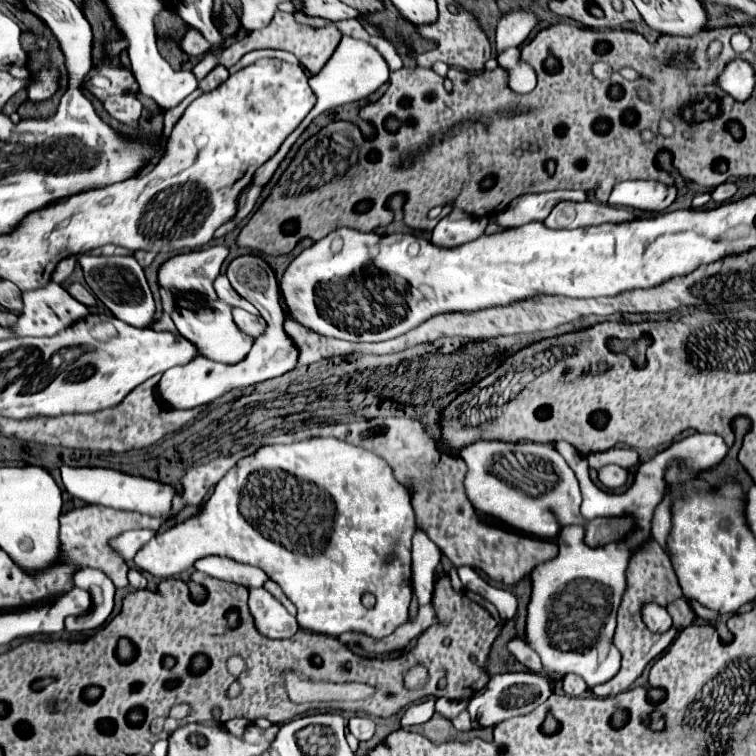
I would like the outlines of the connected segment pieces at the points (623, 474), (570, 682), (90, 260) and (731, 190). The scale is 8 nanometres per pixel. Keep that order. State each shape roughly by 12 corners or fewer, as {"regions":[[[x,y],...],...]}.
{"regions":[[[606,465],[598,471],[600,481],[610,487],[622,487],[628,469]],[[578,675],[564,677],[564,693],[580,697],[588,685]],[[134,255],[78,261],[92,293],[148,327],[154,299]],[[728,183],[718,185],[712,191],[716,203],[728,201],[736,193],[736,185]]]}

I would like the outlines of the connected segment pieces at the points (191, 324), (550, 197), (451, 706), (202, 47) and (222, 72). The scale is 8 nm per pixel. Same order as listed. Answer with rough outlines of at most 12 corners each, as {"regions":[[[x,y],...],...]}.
{"regions":[[[226,275],[214,281],[218,299],[198,311],[174,309],[174,325],[200,353],[232,365],[252,341],[230,309],[250,302]],[[576,191],[518,195],[502,213],[500,227],[544,221],[560,201]],[[446,697],[436,701],[436,711],[446,719],[456,717],[468,707],[468,701]],[[190,29],[182,39],[188,55],[204,55],[208,41]],[[224,65],[212,69],[202,81],[200,89],[212,91],[228,79]]]}

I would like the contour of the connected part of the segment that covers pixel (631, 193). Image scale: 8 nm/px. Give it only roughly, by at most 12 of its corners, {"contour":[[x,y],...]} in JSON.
{"contour":[[622,181],[610,203],[664,211],[676,187],[660,181]]}

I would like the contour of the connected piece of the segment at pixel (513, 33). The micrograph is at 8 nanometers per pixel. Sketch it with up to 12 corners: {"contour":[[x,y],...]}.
{"contour":[[506,13],[496,27],[496,51],[520,47],[536,25],[532,13]]}

